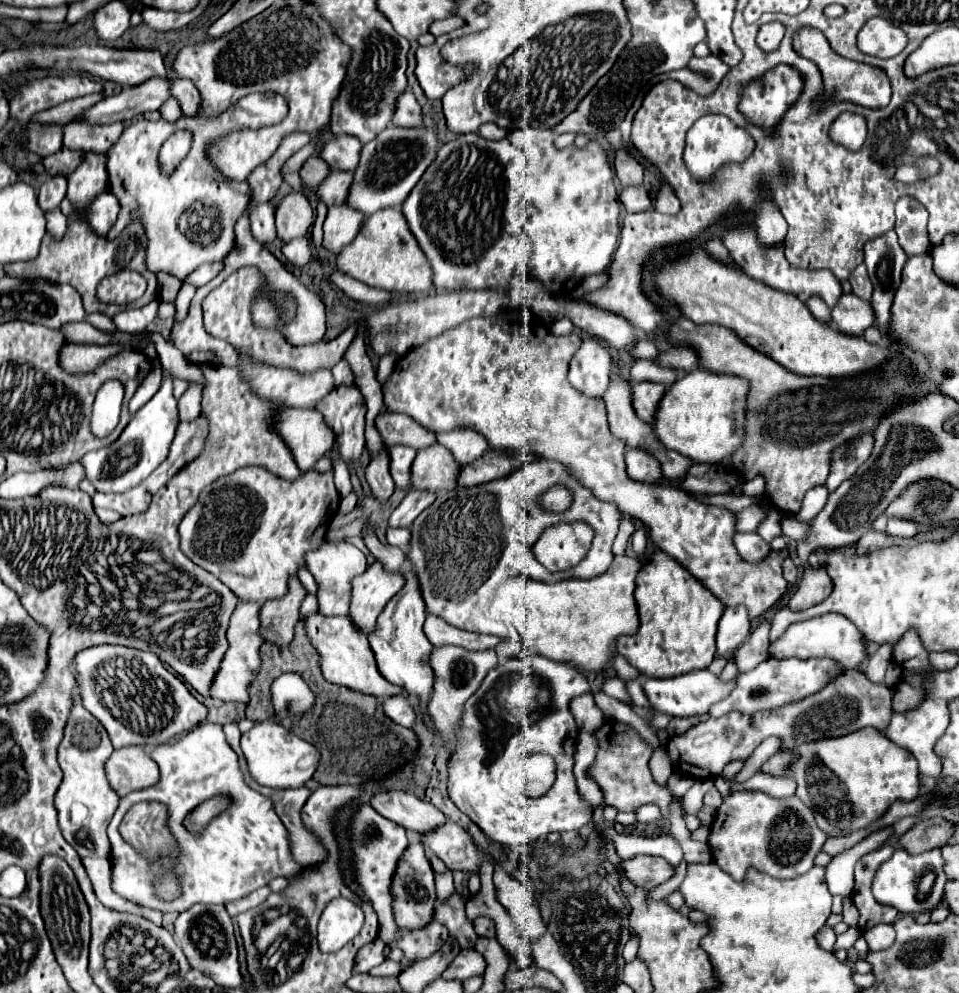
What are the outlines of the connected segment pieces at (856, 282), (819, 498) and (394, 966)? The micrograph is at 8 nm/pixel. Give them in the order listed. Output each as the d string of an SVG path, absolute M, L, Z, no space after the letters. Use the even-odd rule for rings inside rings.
M861 263L851 273L849 282L852 283L852 289L854 289L854 295L858 295L860 299L871 300L873 293L872 281L870 281L866 265Z
M825 485L816 486L807 491L799 513L795 515L797 520L810 522L825 506L829 491Z
M386 959L382 965L374 967L370 973L372 973L372 975L382 975L382 977L396 977L396 975L400 973L400 969L402 969L402 967L400 967L400 963Z

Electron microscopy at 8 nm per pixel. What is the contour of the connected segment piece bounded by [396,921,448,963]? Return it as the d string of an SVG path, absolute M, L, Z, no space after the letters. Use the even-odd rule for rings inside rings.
M434 921L428 927L414 931L412 935L404 935L404 931L400 931L400 943L396 943L396 947L406 951L408 963L416 963L436 953L446 939L448 939L448 929L442 923Z

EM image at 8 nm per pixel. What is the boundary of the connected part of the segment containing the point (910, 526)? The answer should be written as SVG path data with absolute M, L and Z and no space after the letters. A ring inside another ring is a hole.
M888 519L888 525L886 525L886 535L892 535L892 537L904 537L904 539L910 539L918 533L918 527L914 523L908 523L906 519Z

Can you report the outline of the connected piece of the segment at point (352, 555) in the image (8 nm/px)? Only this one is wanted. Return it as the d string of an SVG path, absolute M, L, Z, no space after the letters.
M350 541L338 543L324 543L320 549L308 553L308 569L316 577L318 583L318 605L320 613L324 615L348 615L350 613L350 593L352 593L352 579L366 571L366 557L364 553L352 545Z

